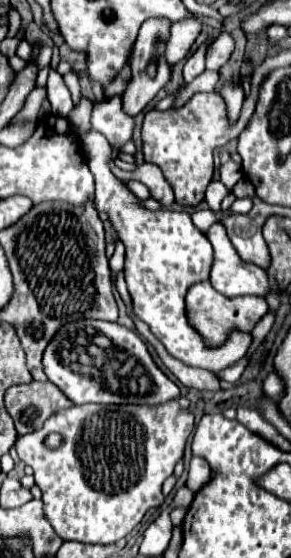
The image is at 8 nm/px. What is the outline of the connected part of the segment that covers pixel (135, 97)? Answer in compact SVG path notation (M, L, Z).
M150 18L142 24L138 40L134 44L134 58L132 58L132 80L128 82L128 88L124 92L122 98L122 110L128 116L136 116L138 112L142 112L150 100L166 86L166 82L170 80L170 68L168 64L164 64L164 56L160 56L160 48L164 48L164 36L168 36L168 28L172 26L170 20L166 18Z

